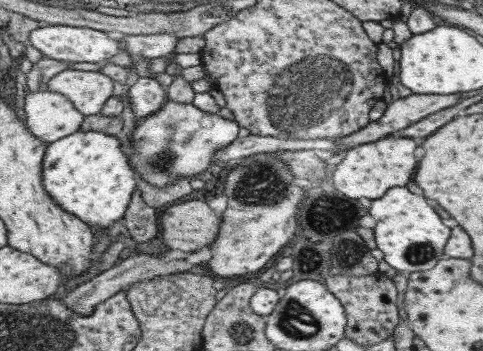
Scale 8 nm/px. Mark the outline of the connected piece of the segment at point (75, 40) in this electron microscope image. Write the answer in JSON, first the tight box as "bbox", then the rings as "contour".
{"bbox":[29,25,121,63],"contour":[[[48,25],[37,27],[29,33],[29,45],[38,50],[43,57],[63,62],[96,62],[106,63],[111,56],[121,51],[119,42],[111,34],[87,27],[68,25]]]}

